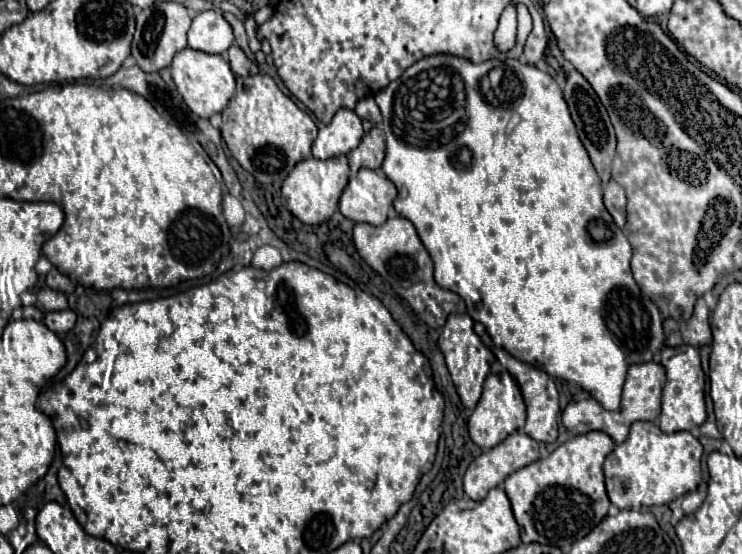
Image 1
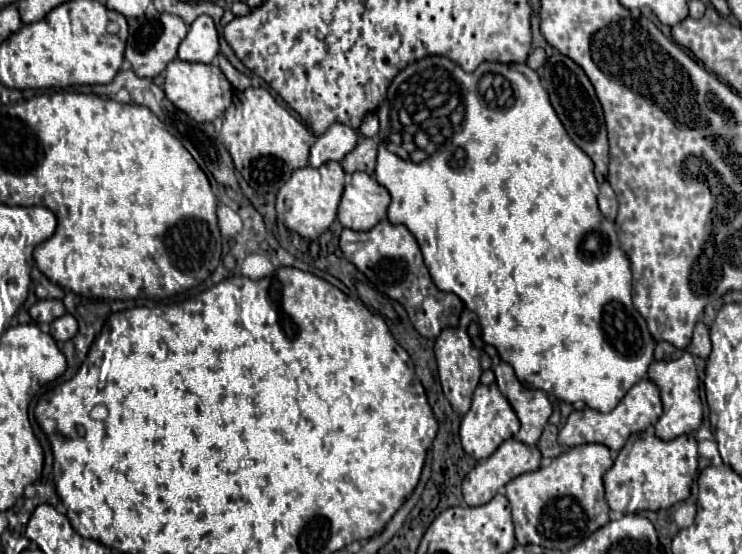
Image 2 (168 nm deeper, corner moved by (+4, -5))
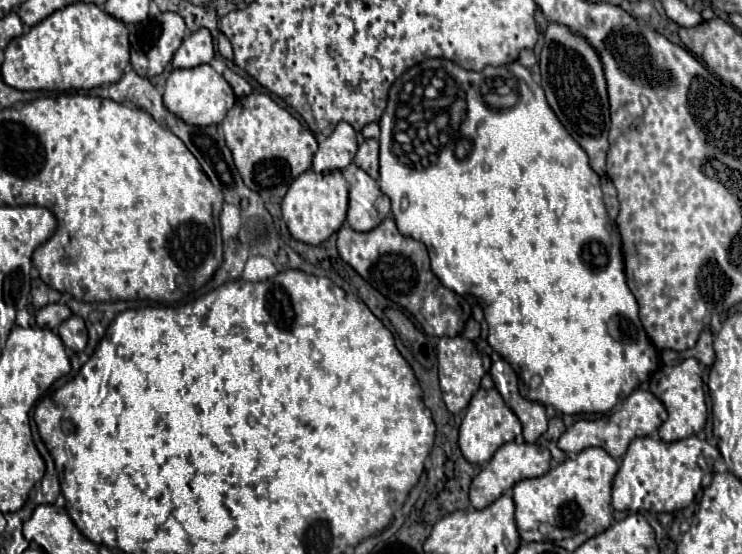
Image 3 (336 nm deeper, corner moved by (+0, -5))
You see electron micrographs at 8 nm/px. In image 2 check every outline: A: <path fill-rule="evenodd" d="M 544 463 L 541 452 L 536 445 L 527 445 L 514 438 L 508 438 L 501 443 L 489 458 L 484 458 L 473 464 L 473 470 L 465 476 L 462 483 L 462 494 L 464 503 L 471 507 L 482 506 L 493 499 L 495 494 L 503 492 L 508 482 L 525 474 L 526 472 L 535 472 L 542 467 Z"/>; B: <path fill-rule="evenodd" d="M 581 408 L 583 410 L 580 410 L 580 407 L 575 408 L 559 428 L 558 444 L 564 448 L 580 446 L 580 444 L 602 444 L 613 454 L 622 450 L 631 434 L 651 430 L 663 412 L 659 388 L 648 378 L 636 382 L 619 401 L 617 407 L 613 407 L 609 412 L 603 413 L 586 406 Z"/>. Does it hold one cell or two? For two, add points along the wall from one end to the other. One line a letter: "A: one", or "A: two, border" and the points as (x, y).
A: one
B: one

